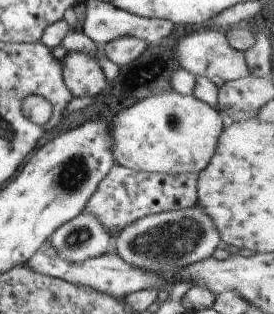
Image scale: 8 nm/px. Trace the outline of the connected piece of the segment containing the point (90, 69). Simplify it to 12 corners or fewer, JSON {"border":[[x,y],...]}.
{"border":[[73,50],[63,79],[73,97],[97,97],[107,79],[95,55]]}

